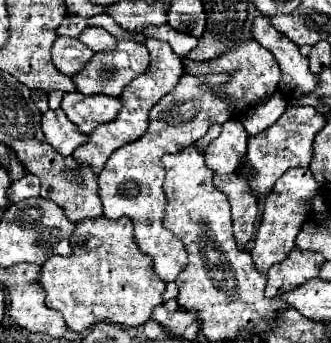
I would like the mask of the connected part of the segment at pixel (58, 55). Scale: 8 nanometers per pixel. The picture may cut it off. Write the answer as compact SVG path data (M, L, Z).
M58 37L52 47L52 63L60 73L68 77L76 75L92 59L92 55L94 55L92 49L88 49L78 39L70 37Z

